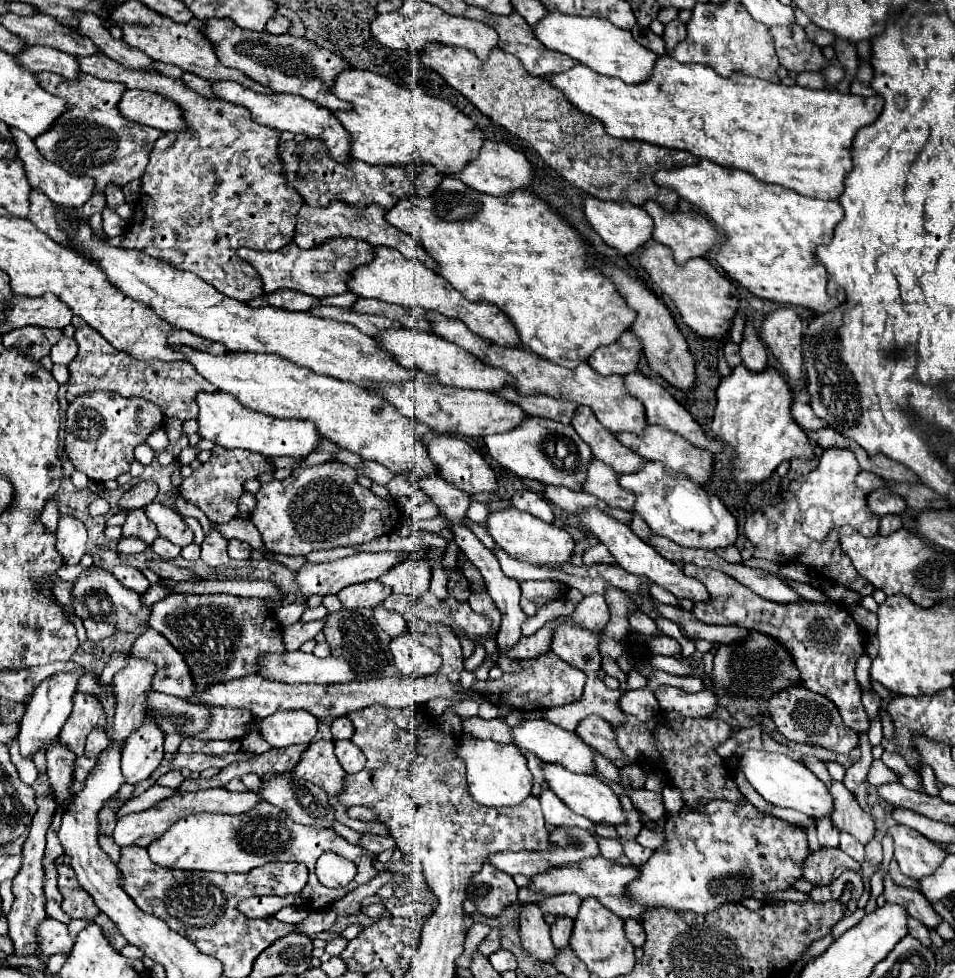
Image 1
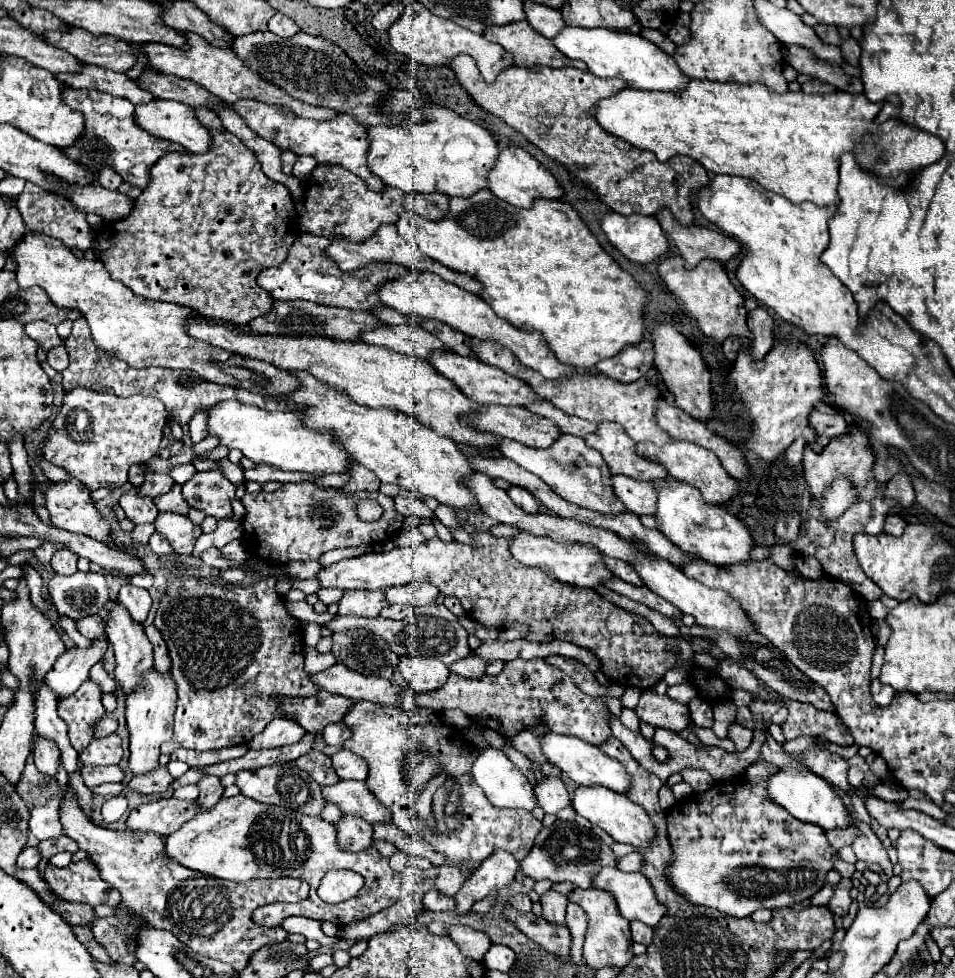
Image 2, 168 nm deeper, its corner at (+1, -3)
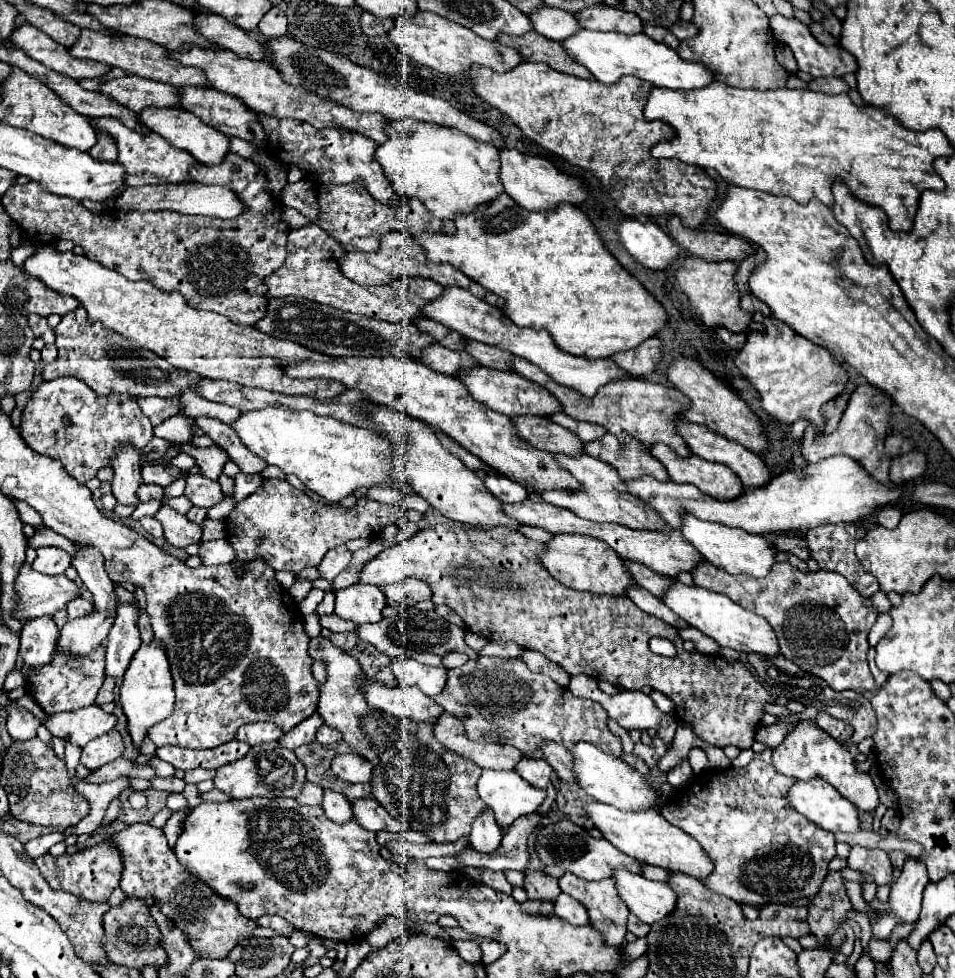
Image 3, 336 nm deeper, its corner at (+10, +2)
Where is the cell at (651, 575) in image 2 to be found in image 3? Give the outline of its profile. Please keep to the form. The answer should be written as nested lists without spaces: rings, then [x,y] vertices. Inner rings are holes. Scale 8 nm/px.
[[[673,579],[673,587],[667,589],[663,603],[667,607],[671,607],[691,627],[695,627],[695,629],[703,631],[705,635],[709,635],[711,639],[715,639],[721,647],[729,647],[729,649],[735,649],[745,655],[747,653],[757,653],[763,657],[781,655],[777,637],[775,637],[771,625],[757,613],[741,609],[737,603],[733,603],[729,597],[725,597],[721,593],[713,593],[703,587],[687,587],[687,585],[679,583],[677,579]]]

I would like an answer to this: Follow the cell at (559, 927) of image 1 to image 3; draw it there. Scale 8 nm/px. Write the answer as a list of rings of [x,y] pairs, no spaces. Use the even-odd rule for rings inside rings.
[[[525,871],[523,889],[527,891],[529,899],[549,899],[555,901],[561,889],[557,887],[557,879],[545,875],[543,871]]]

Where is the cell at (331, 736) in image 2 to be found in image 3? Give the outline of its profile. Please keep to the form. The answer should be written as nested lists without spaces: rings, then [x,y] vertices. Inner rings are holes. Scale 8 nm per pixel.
[[[323,725],[323,727],[319,727],[319,731],[317,731],[317,741],[319,741],[321,745],[333,745],[333,743],[341,741],[341,733],[339,733],[337,729],[331,729],[331,727]]]

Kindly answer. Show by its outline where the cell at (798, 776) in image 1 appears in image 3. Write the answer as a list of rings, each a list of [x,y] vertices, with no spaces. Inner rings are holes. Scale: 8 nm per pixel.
[[[823,779],[797,781],[789,789],[789,803],[825,831],[859,831],[859,809]]]

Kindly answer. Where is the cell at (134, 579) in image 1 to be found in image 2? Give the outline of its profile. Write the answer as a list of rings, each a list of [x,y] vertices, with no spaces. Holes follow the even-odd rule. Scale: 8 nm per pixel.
[[[124,584],[118,592],[118,602],[132,614],[136,622],[144,622],[152,604],[152,598],[146,588],[138,588],[134,584]]]

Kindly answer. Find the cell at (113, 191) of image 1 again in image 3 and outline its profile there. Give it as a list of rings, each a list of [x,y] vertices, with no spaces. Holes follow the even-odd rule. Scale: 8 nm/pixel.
[[[97,133],[97,135],[99,135],[99,141],[89,151],[91,157],[93,159],[99,159],[99,161],[115,161],[117,159],[115,139],[109,133]]]

